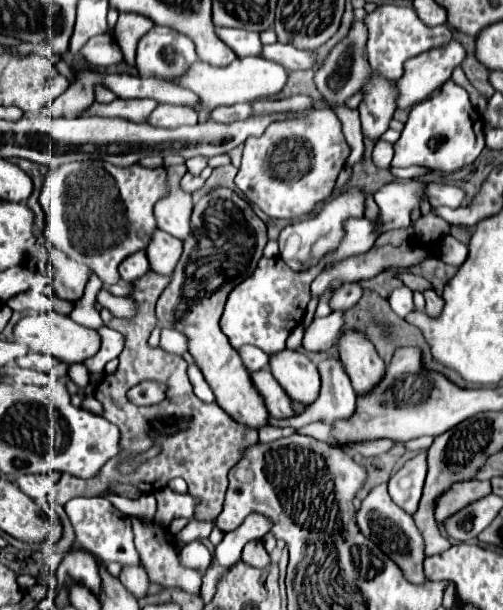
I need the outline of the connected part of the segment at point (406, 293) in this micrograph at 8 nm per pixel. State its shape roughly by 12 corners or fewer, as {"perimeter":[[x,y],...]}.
{"perimeter":[[406,285],[394,289],[388,301],[398,317],[414,309],[412,291]]}

